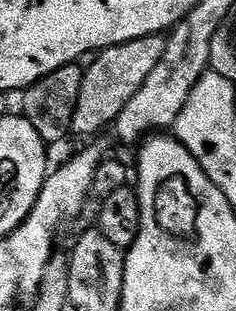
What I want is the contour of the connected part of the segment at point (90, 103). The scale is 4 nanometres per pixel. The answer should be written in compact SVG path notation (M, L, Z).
M157 35L99 50L84 69L82 91L78 91L78 107L74 107L72 133L75 136L92 137L102 132L107 125L109 128L118 119L126 103L130 103L130 99L142 91L146 79L150 79L150 71L158 67L158 59L162 59L167 46L168 37Z

